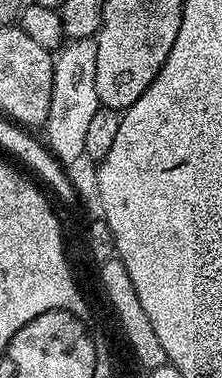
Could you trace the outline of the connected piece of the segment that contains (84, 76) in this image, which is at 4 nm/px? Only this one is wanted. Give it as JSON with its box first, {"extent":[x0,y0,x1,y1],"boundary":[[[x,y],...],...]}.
{"extent":[43,38,100,165],"boundary":[[[95,38],[75,39],[68,41],[56,55],[53,64],[53,82],[51,109],[48,110],[48,120],[43,126],[43,132],[46,132],[46,145],[53,152],[54,156],[64,165],[77,161],[84,157],[85,133],[88,123],[93,114],[100,108],[98,94],[95,91],[95,61],[98,57],[98,44]]]}

